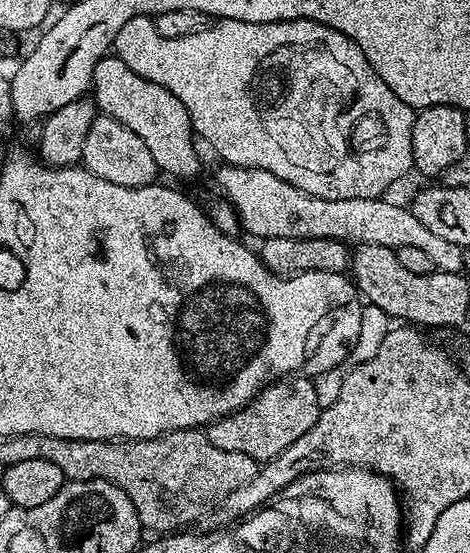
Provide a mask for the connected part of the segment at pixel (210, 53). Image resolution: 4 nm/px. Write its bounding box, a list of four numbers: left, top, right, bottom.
[114,16,416,200]

